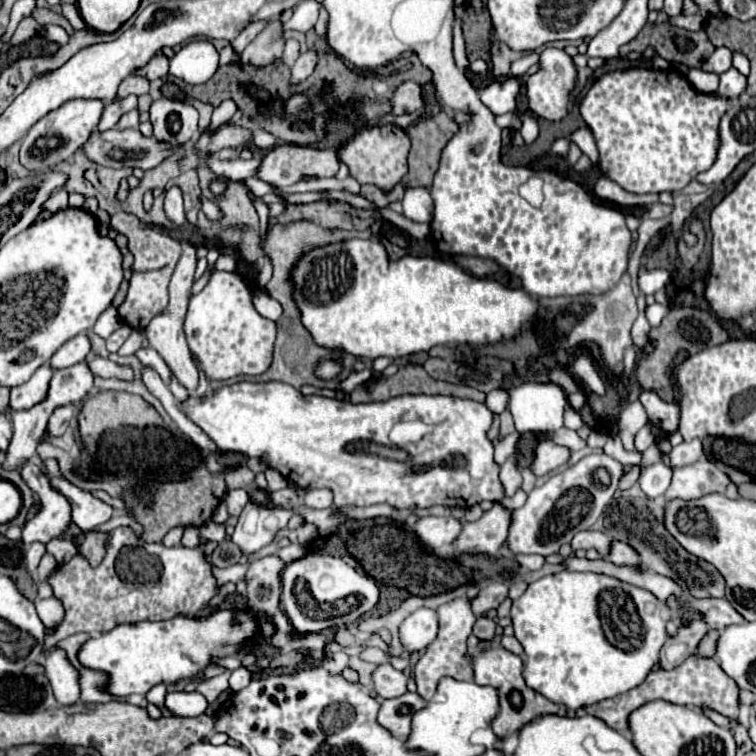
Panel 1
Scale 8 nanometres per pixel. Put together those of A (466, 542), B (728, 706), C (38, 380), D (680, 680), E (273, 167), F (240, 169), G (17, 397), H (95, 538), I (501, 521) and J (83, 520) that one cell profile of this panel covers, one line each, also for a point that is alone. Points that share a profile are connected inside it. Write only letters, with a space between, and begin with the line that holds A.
A I
B D
C G
E
F
H
J

